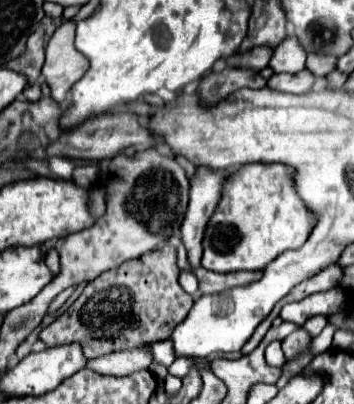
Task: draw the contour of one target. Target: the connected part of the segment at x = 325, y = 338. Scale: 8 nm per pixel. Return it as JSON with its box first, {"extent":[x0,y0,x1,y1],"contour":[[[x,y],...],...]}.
{"extent":[311,324,335,356],"contour":[[[327,324],[323,328],[323,332],[319,336],[313,338],[313,344],[311,344],[311,354],[314,356],[321,354],[321,352],[327,352],[331,348],[331,342],[333,342],[333,334],[335,330],[331,330],[331,324]]]}

